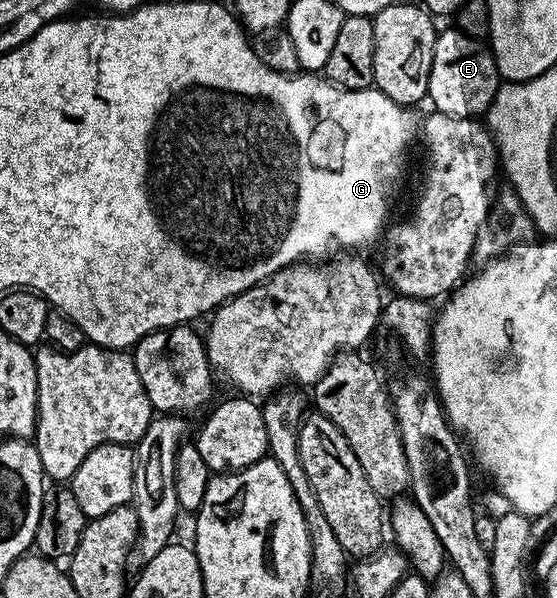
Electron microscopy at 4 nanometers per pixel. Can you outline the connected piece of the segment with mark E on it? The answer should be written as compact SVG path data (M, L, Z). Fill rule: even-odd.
M458 28L450 29L440 29L435 35L427 98L438 113L478 119L486 115L501 85L495 56L480 39L465 36Z

